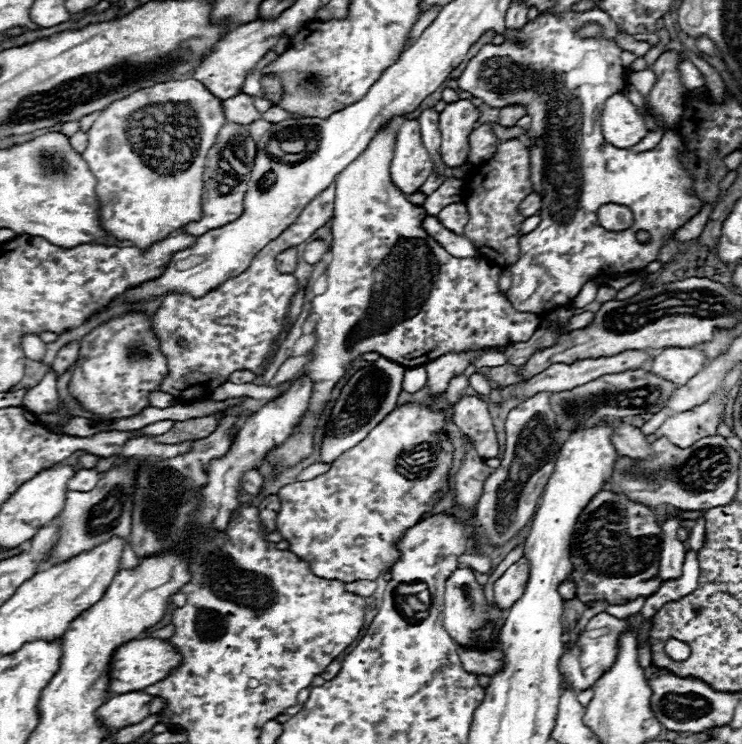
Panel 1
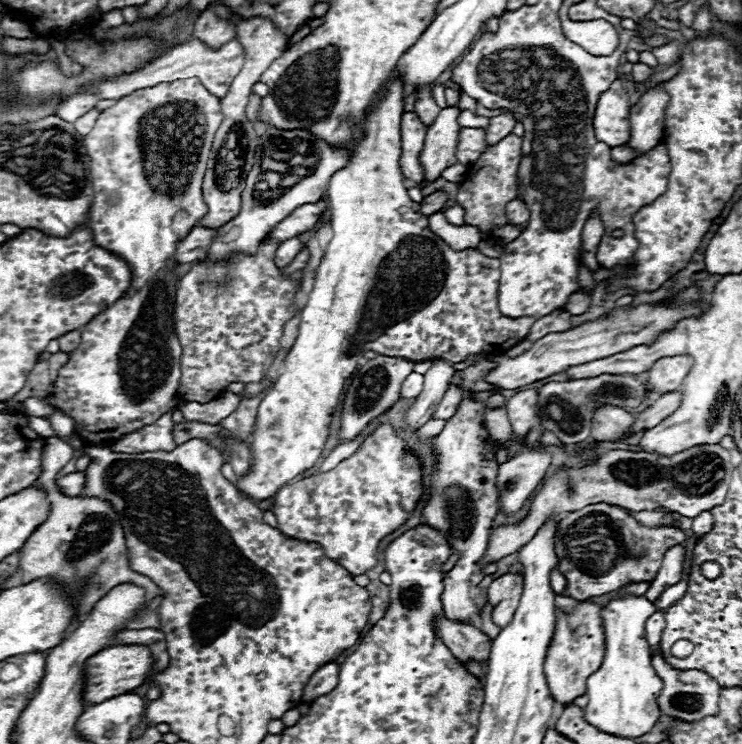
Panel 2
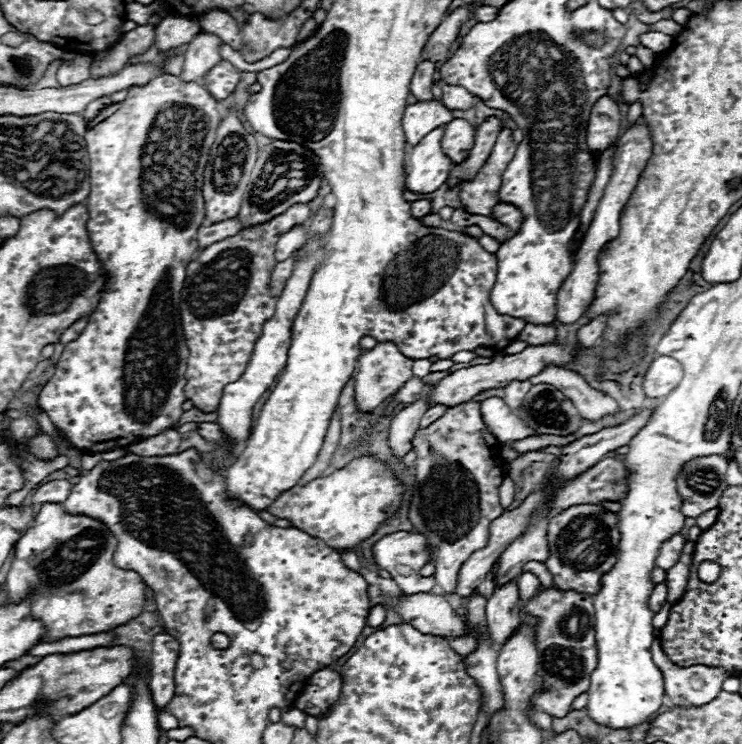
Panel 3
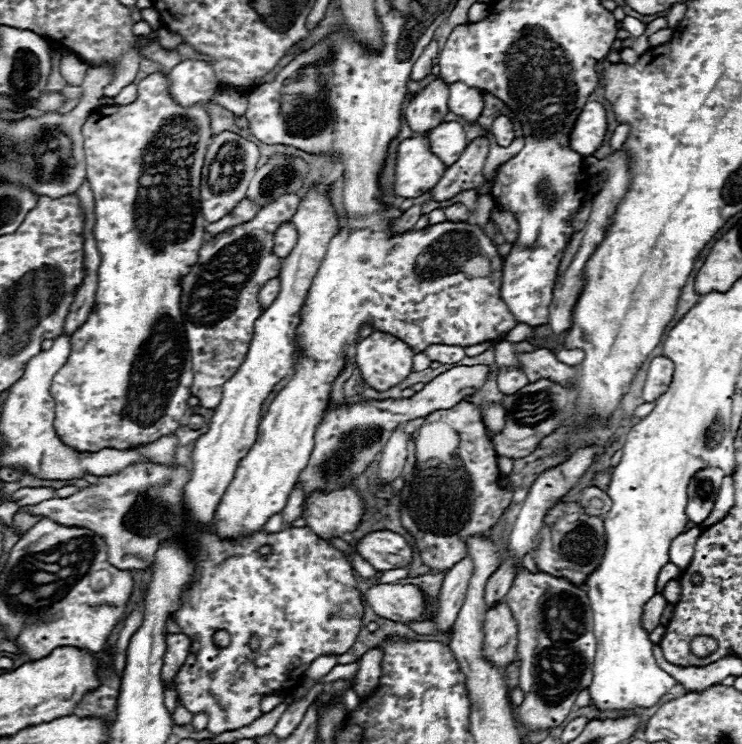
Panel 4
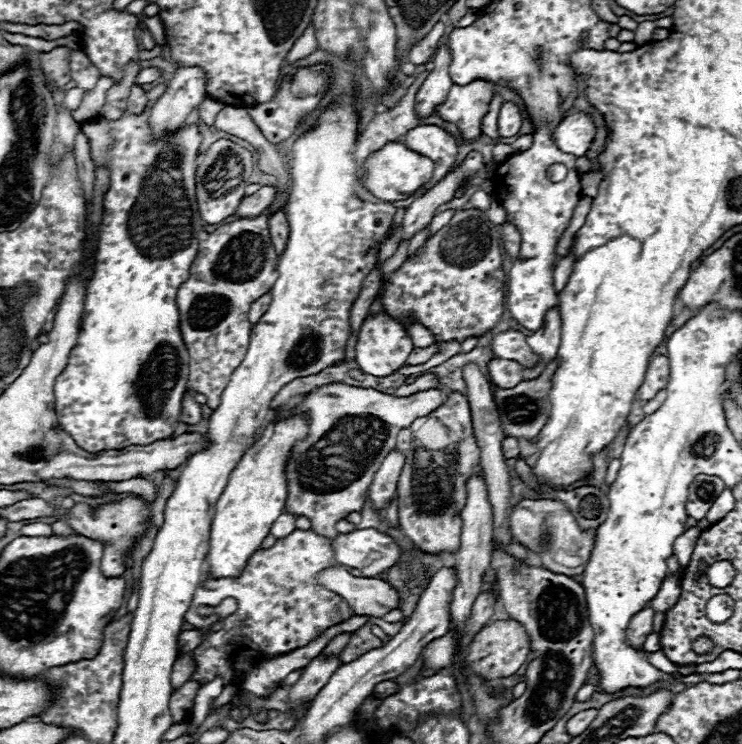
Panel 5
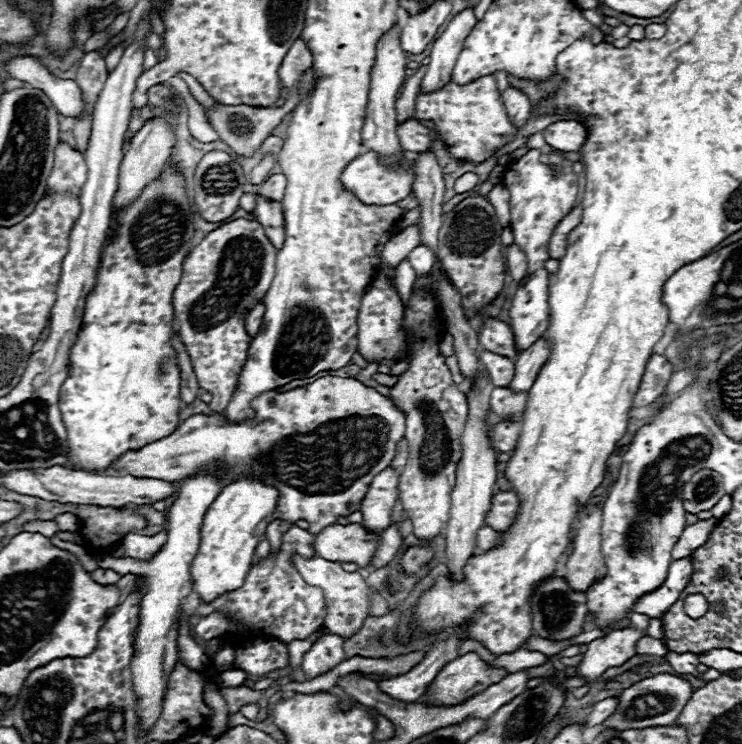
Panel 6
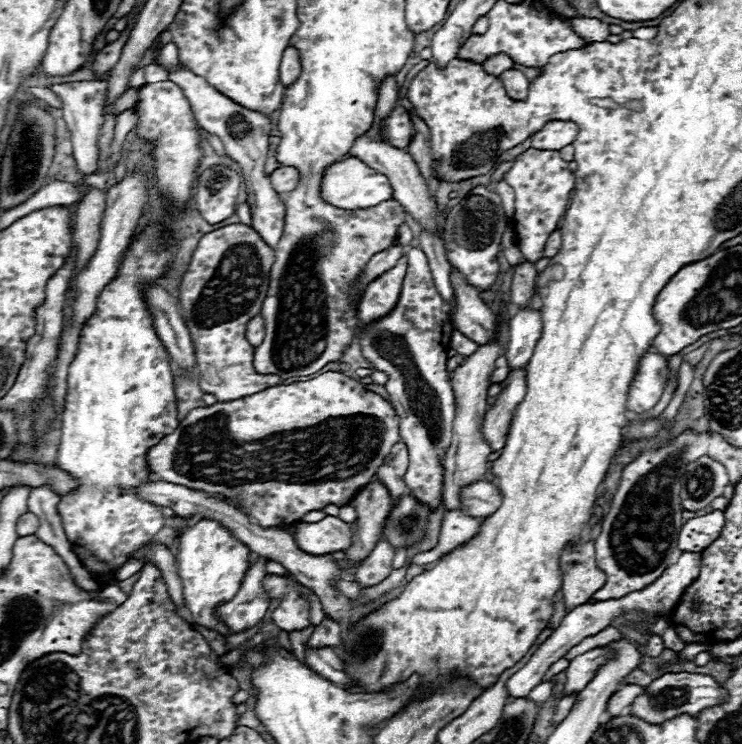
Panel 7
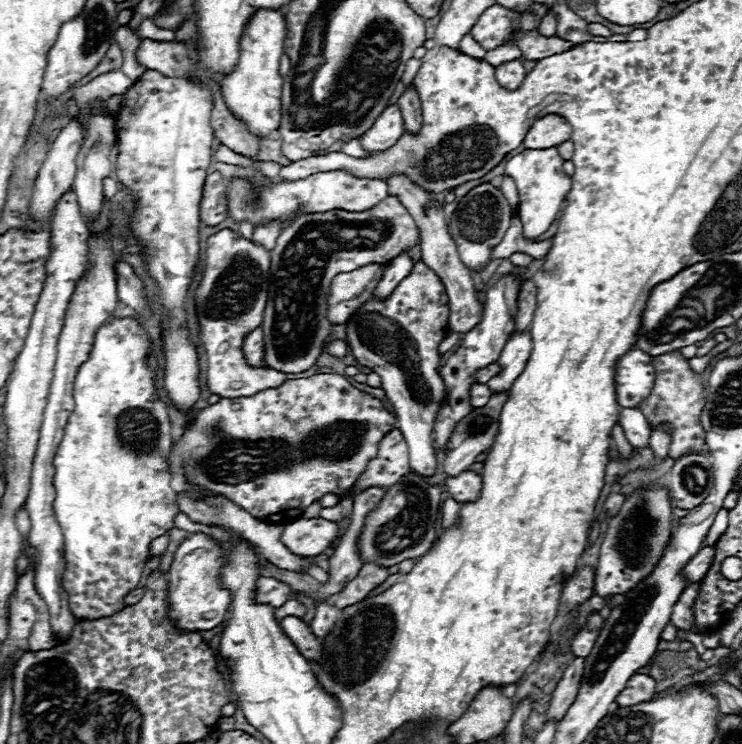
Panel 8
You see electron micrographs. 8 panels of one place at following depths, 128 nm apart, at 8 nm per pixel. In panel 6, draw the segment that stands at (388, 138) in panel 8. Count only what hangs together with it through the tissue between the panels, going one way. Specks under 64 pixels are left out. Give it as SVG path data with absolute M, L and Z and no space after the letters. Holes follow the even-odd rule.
M406 120L398 124L396 134L400 146L408 152L426 152L428 148L432 148L432 142L436 138L436 134L430 128L422 126L418 120Z

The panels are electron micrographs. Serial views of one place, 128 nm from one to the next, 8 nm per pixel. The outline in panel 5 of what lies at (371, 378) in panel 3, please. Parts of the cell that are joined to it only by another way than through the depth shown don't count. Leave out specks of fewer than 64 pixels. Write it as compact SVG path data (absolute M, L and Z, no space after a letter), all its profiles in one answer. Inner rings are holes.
M386 312L380 314L368 314L360 326L358 332L358 342L356 342L356 362L362 372L372 374L372 376L390 376L394 370L402 368L406 364L406 358L410 356L414 344L412 338L408 336L404 324L396 318L392 318Z

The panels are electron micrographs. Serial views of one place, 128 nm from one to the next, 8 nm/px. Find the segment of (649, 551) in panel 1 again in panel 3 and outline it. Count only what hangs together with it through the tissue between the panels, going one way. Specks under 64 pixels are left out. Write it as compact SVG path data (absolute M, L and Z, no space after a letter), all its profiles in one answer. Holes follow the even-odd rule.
M576 504L550 518L550 554L544 564L560 590L574 590L580 594L596 594L600 590L600 578L616 562L614 548L620 540L616 522L616 514L598 504ZM676 534L668 542L664 542L662 548L660 548L660 556L656 558L656 566L664 568L664 570L672 568L678 562L684 544L686 544L686 538L682 534Z

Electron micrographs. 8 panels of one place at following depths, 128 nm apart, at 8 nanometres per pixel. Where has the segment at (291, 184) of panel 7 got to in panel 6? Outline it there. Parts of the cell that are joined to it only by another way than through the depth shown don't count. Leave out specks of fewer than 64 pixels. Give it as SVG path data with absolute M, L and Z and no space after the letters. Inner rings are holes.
M272 174L260 188L260 194L270 198L270 200L282 200L284 196L284 188L286 188L286 176L284 174Z

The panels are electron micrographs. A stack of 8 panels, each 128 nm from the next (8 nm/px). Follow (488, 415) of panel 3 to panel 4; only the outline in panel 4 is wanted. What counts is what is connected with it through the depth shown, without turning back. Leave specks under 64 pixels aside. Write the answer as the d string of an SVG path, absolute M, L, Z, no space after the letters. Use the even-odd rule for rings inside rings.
M490 404L488 410L486 410L484 422L486 422L486 426L490 426L498 434L502 430L502 426L504 426L504 416L506 416L506 412L504 412L504 408L500 404Z

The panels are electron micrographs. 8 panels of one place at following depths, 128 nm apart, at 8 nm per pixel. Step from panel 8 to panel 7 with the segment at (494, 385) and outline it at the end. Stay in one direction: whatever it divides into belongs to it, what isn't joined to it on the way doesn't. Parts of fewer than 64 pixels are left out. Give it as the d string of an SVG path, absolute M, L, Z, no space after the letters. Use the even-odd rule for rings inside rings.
M518 310L516 316L508 322L508 342L506 342L506 360L510 370L522 368L528 364L534 346L542 334L542 320L538 310Z

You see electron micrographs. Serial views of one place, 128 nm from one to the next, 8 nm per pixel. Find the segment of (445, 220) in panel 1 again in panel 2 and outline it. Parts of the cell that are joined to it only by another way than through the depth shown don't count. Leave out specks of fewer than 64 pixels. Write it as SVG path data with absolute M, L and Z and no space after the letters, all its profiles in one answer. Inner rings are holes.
M450 206L450 208L446 208L446 210L444 210L444 216L446 216L446 220L448 220L450 224L454 224L454 226L462 226L462 224L464 224L464 210L462 210L460 206Z

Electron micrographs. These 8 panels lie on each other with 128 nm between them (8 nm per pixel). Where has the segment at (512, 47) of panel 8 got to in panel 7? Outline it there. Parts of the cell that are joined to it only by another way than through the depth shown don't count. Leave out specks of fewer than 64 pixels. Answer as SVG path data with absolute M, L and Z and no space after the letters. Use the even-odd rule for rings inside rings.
M500 54L500 56L492 56L492 58L488 58L482 66L484 66L484 70L486 70L488 74L500 76L502 72L506 72L506 70L514 68L514 62L512 62L512 58L510 58L510 56Z

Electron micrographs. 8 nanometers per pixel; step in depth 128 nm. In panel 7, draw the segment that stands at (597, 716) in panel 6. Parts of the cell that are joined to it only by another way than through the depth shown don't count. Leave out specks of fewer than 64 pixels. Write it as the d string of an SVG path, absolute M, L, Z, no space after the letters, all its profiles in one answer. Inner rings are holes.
M626 684L626 686L622 686L610 700L608 700L608 712L612 714L612 716L620 716L622 714L622 710L626 708L626 706L630 706L640 694L644 694L644 688L642 686L638 686L638 684Z

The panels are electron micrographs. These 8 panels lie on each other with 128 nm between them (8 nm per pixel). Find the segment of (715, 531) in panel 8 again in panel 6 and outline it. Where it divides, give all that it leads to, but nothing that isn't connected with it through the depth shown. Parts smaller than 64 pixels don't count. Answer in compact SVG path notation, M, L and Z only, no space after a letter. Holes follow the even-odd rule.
M708 518L708 520L698 520L692 526L686 526L678 544L672 550L672 558L680 560L684 556L690 556L696 548L704 546L708 542L710 532L716 528L716 524L718 524L718 518Z

